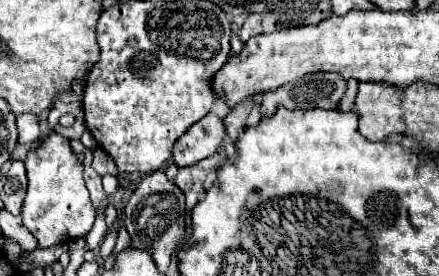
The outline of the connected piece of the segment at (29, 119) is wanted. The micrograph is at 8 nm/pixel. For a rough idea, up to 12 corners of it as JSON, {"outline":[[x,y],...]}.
{"outline":[[20,114],[18,142],[34,142],[40,136],[36,114]]}

